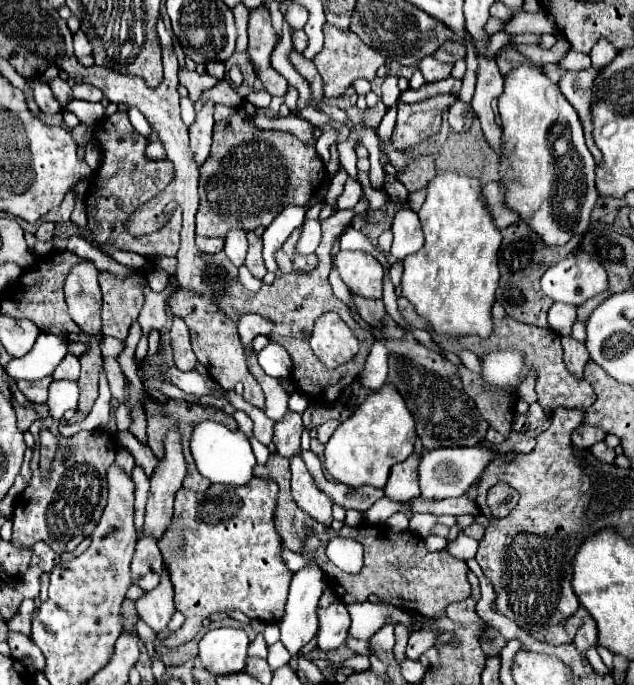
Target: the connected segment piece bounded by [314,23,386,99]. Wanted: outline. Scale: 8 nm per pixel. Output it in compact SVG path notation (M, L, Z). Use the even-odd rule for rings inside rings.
M330 23L324 25L324 47L322 51L314 57L316 69L324 81L324 97L342 97L346 89L356 81L356 79L366 79L372 81L376 77L376 69L386 63L386 59L368 47L356 33L352 31L342 31Z

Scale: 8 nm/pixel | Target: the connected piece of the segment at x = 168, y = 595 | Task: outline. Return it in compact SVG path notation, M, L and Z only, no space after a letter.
M162 573L160 585L136 601L138 617L156 633L164 633L168 629L170 617L174 615L174 589L168 573Z

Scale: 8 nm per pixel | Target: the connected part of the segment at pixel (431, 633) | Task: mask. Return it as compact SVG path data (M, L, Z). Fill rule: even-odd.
M419 630L412 632L407 644L407 657L414 661L418 660L425 651L435 645L436 639L442 633L440 630Z

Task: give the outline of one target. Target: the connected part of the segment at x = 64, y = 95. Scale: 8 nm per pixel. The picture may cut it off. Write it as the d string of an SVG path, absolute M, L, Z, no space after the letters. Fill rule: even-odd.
M54 77L54 79L48 81L48 85L54 91L54 99L58 99L60 105L64 105L64 103L68 103L72 99L72 89L70 89L70 85L64 79Z

